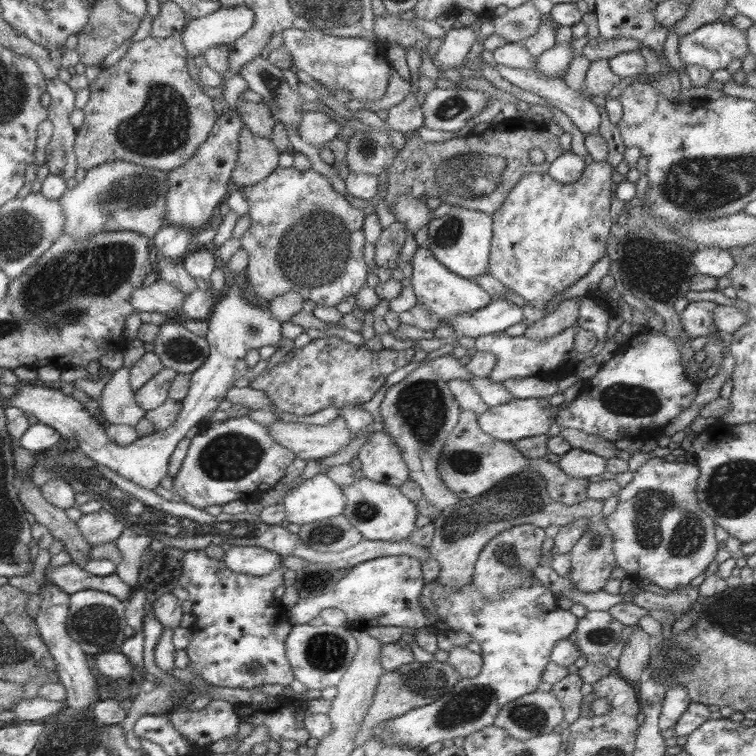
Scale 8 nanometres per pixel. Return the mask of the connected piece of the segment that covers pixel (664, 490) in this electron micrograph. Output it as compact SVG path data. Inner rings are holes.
M653 457L633 472L631 481L619 489L616 494L618 503L610 515L604 517L608 531L612 536L612 551L616 565L627 574L637 576L639 580L647 578L649 582L668 590L683 588L713 560L719 543L715 541L711 517L699 509L696 496L696 480L699 476L697 465L683 460L667 462L661 457Z

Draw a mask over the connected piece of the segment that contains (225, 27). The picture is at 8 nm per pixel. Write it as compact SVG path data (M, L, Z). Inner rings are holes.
M245 4L219 7L188 22L181 33L182 45L187 55L197 57L212 46L231 44L253 26L253 20L254 12Z

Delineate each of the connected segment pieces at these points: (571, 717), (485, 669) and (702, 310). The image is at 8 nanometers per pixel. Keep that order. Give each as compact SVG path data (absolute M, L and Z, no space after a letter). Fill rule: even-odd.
M577 668L570 669L564 678L552 684L551 692L555 698L559 699L564 713L563 721L567 722L567 725L579 718L579 706L583 698L579 692L581 684Z
M533 577L528 585L508 590L502 597L488 601L477 590L474 584L450 589L440 585L437 581L427 582L422 586L418 596L418 604L437 616L437 620L445 622L448 630L466 632L472 642L476 642L481 649L482 669L475 678L462 678L449 693L443 694L432 704L419 706L401 714L399 717L389 719L371 728L370 738L385 746L405 746L405 748L424 750L430 744L443 740L453 740L459 737L464 739L467 734L483 730L493 722L499 710L512 700L531 694L537 684L541 682L541 672L550 660L551 647L560 638L571 637L576 629L577 617L554 599L554 594Z
M699 300L699 302L689 302L685 309L679 313L682 333L691 340L698 336L713 336L717 333L713 322L713 311L717 309L715 302L709 300Z

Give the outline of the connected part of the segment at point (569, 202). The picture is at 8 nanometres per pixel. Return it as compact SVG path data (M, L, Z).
M592 162L571 184L554 181L547 173L523 175L505 200L492 213L492 240L486 274L495 278L510 293L520 296L531 307L544 309L555 295L585 276L606 253L606 242L614 227L609 215L611 174L614 168L607 162Z

